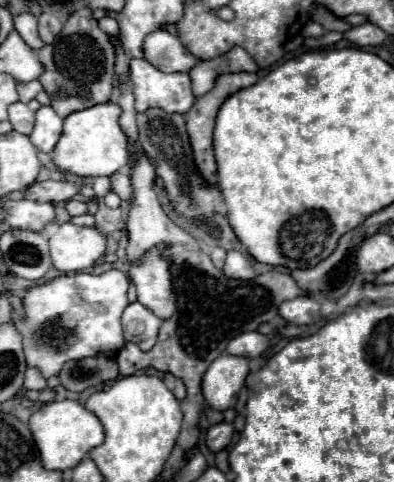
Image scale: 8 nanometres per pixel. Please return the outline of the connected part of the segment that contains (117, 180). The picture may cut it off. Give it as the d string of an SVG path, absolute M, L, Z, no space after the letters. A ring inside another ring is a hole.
M115 172L111 178L111 190L125 202L131 200L131 182L129 182L129 176L121 174L121 172Z

